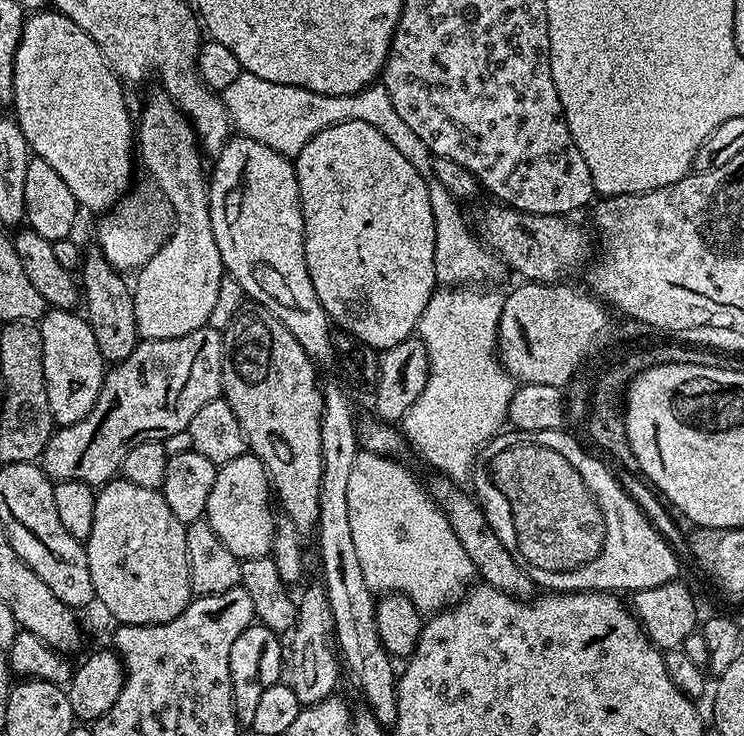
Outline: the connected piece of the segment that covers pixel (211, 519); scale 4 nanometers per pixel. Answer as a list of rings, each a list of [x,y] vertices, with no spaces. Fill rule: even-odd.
[[[251,452],[244,453],[233,462],[221,465],[216,472],[204,513],[208,524],[222,538],[222,546],[239,560],[269,555],[275,517],[270,508],[272,488],[264,463]]]

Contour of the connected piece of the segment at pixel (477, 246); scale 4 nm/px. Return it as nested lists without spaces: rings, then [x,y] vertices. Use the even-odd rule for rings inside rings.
[[[428,180],[428,193],[430,194],[430,210],[434,214],[434,270],[436,282],[440,286],[480,286],[483,280],[496,280],[503,272],[505,265],[499,256],[490,248],[484,247],[480,237],[475,235],[473,229],[464,221],[460,213],[461,201],[457,200],[442,186],[442,182]]]

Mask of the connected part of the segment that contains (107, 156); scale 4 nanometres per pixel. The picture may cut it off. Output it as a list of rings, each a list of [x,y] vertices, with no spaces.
[[[36,10],[25,19],[22,38],[20,39],[20,45],[16,51],[16,58],[14,60],[14,98],[11,102],[11,107],[13,109],[16,108],[14,118],[26,138],[29,149],[39,159],[50,162],[50,166],[54,166],[54,170],[58,170],[59,176],[62,177],[62,182],[66,182],[66,186],[70,186],[70,194],[74,194],[77,205],[81,209],[89,208],[92,212],[98,212],[97,214],[104,214],[109,210],[115,209],[125,199],[124,191],[127,190],[128,183],[132,180],[132,160],[134,164],[134,119],[127,113],[127,108],[122,100],[123,88],[124,84],[120,77],[105,62],[104,55],[98,50],[94,38],[90,38],[90,34],[86,34],[86,30],[74,26],[74,22],[70,22],[70,18],[66,18],[62,13],[55,10]]]

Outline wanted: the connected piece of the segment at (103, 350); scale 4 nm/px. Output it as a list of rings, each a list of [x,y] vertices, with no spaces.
[[[99,250],[85,251],[84,263],[78,273],[78,284],[82,289],[82,308],[88,325],[94,330],[98,350],[106,362],[119,362],[130,358],[138,343],[134,298],[132,288],[125,278]]]

